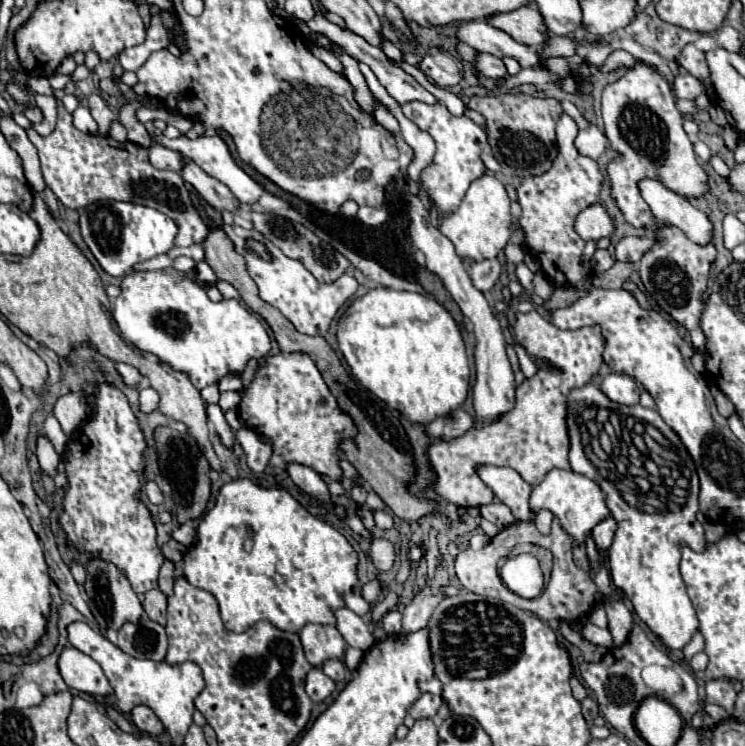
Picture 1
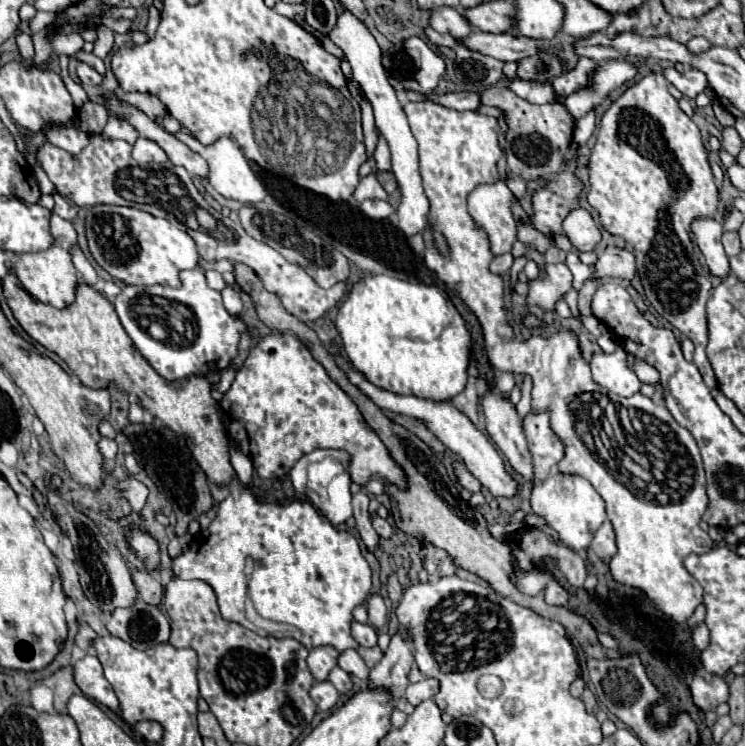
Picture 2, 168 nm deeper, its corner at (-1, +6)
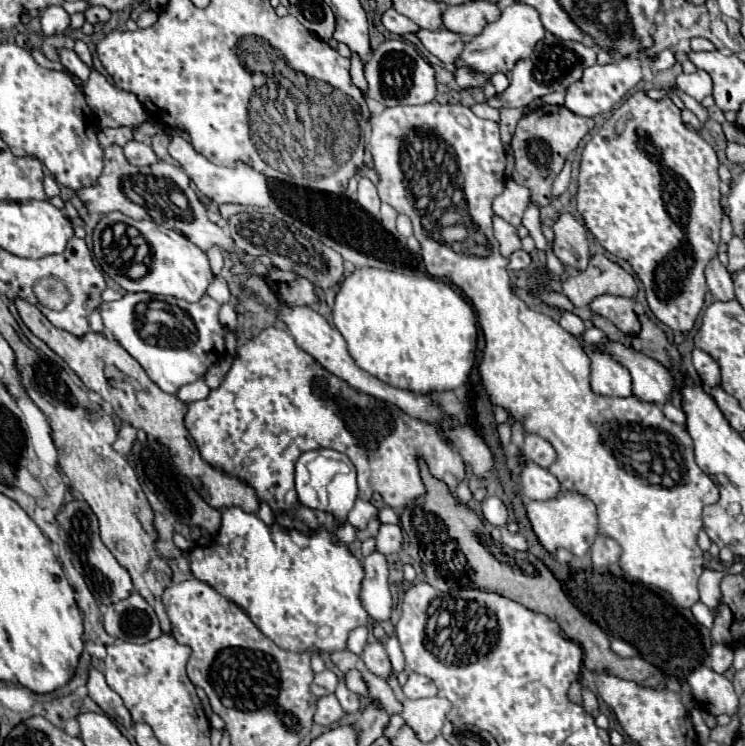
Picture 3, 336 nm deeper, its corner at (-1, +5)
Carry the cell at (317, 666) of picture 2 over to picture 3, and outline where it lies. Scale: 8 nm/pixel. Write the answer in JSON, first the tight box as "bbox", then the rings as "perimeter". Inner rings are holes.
{"bbox":[311,670,339,696],"perimeter":[[[329,670],[319,672],[319,674],[315,674],[315,678],[313,678],[311,694],[313,694],[313,696],[325,696],[325,694],[331,694],[331,692],[335,692],[337,684],[339,684],[339,678],[337,678],[333,672],[329,672]]]}

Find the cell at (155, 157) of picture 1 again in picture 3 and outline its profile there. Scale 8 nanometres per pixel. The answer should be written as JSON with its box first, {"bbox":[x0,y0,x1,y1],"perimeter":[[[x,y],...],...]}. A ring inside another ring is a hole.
{"bbox":[125,140,159,166],"perimeter":[[[131,140],[131,142],[125,144],[125,158],[133,166],[149,166],[149,164],[153,164],[153,162],[159,160],[155,156],[155,152],[151,150],[151,146],[147,146],[143,142],[135,142],[135,140]]]}

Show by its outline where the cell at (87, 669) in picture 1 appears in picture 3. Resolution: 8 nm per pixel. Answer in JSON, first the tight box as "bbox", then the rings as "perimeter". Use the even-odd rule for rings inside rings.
{"bbox":[87,670,133,728],"perimeter":[[[91,670],[89,674],[89,682],[87,682],[87,690],[89,690],[89,696],[91,700],[95,700],[101,710],[113,718],[119,726],[123,728],[131,728],[133,726],[133,720],[131,720],[131,714],[129,710],[123,706],[123,700],[117,692],[113,692],[107,682],[105,682],[105,676],[99,672],[99,670]]]}

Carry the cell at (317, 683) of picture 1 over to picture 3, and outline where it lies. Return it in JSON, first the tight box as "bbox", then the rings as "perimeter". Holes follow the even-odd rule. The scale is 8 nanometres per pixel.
{"bbox":[313,694,343,726],"perimeter":[[[327,694],[323,698],[317,700],[317,712],[313,722],[319,726],[331,726],[333,722],[343,718],[343,708],[339,706],[339,700],[335,698],[335,694]]]}

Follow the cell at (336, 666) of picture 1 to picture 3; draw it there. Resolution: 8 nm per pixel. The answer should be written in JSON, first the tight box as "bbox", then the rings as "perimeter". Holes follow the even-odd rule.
{"bbox":[335,680,359,714],"perimeter":[[[343,680],[339,682],[335,696],[337,696],[339,704],[343,706],[343,710],[345,710],[347,714],[355,714],[355,712],[359,710],[359,696],[357,696],[357,694],[351,694],[351,690],[347,690],[347,688],[343,686]]]}

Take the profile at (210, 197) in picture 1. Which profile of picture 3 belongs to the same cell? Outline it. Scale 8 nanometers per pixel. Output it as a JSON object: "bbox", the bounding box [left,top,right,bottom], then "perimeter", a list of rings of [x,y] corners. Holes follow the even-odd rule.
{"bbox":[83,68,147,128],"perimeter":[[[91,68],[91,76],[83,86],[83,94],[87,100],[87,106],[91,112],[99,118],[101,128],[115,128],[115,126],[129,126],[135,128],[145,122],[147,112],[143,110],[141,102],[127,94],[113,84],[107,82],[107,78]]]}

